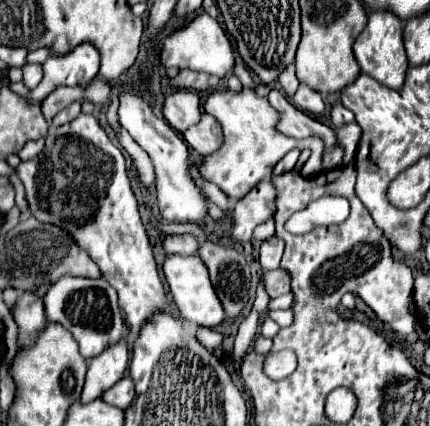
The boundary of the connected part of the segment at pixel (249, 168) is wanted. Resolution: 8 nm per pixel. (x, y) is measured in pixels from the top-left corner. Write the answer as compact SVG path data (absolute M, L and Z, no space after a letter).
M243 88L241 92L231 92L231 90L215 90L213 94L207 96L205 100L205 112L215 116L223 128L225 142L223 146L215 152L203 158L201 162L201 174L217 184L229 198L243 198L257 182L265 180L271 176L273 166L293 148L309 148L311 156L303 165L300 175L303 177L317 176L323 171L321 162L323 162L323 152L325 146L321 140L297 140L291 136L285 136L277 130L277 110L267 102L267 98L259 98L255 90Z

